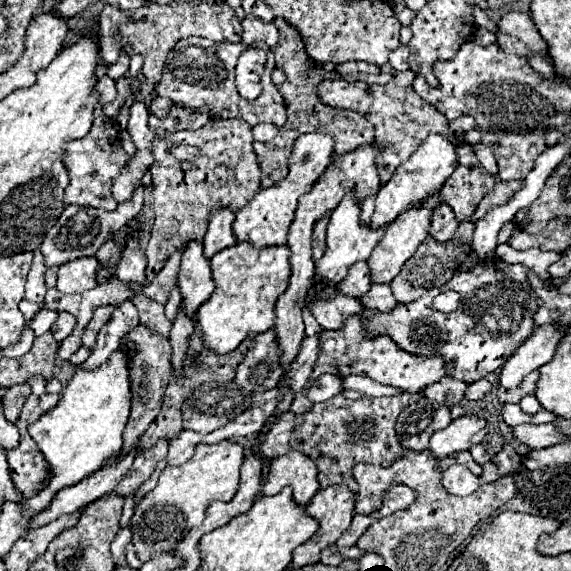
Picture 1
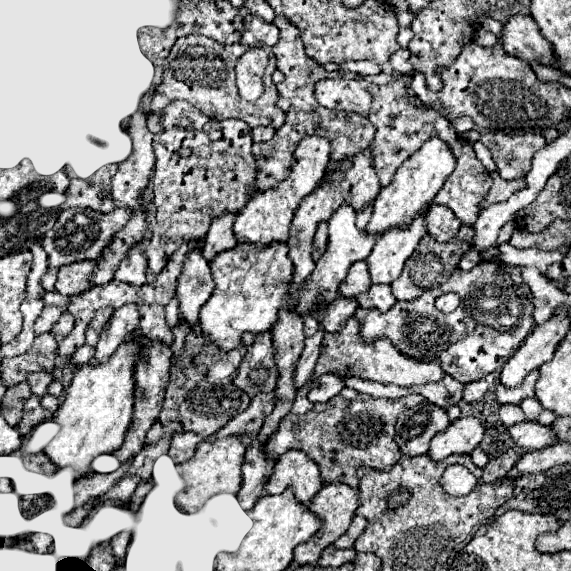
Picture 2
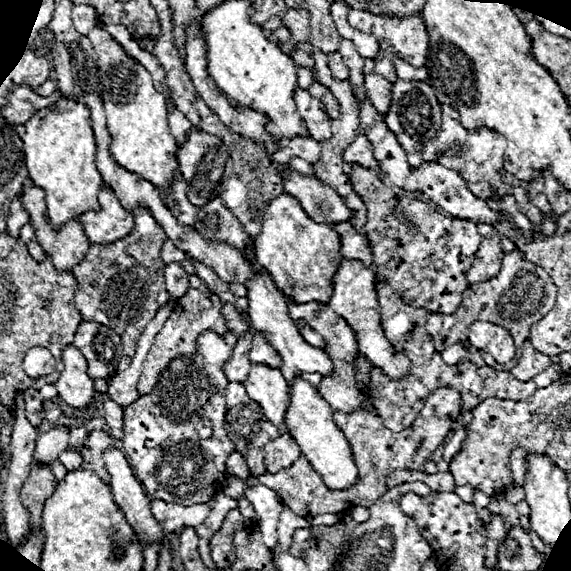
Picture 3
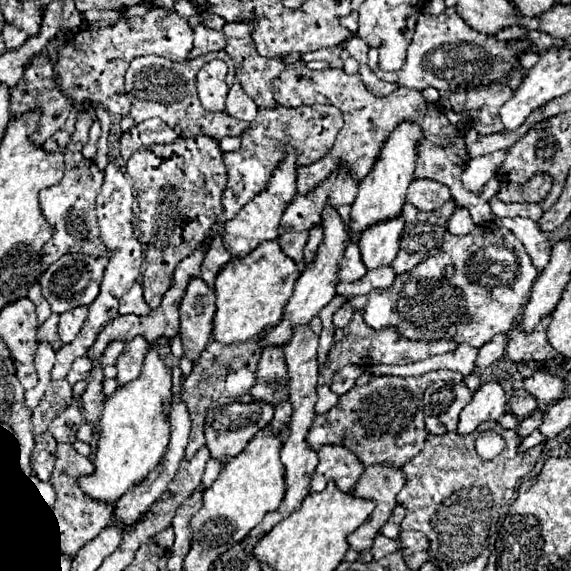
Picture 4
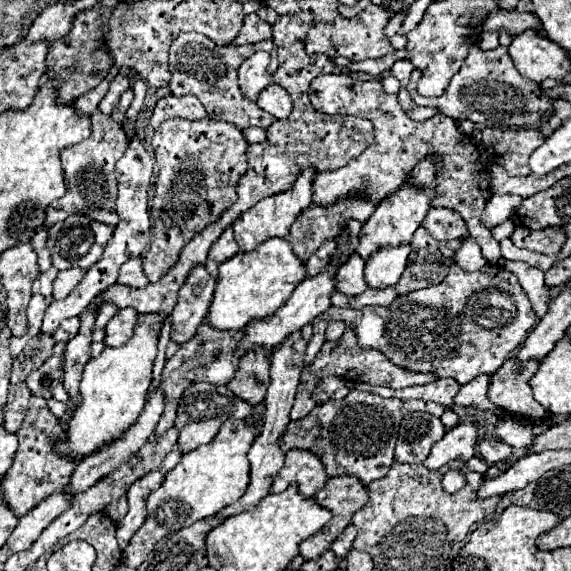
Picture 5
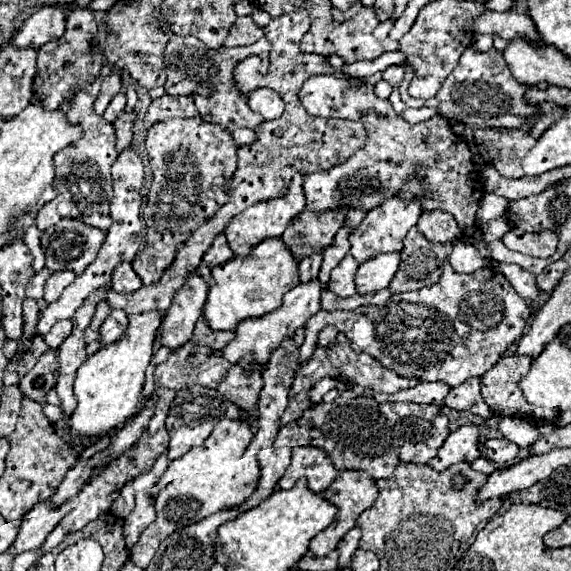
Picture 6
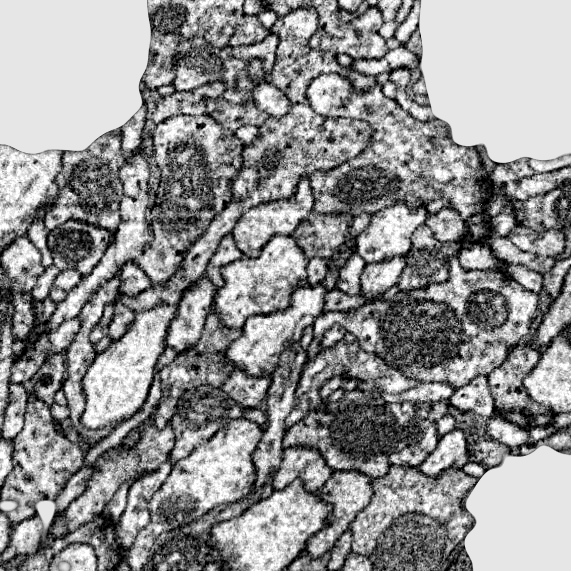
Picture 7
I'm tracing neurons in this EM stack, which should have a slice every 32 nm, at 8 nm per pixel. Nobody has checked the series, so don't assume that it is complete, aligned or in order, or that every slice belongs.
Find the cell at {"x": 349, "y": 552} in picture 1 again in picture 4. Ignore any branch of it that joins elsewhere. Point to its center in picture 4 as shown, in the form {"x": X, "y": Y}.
{"x": 382, "y": 547}

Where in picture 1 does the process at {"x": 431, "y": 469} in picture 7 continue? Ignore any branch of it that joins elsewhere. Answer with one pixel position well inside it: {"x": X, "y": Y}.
{"x": 465, "y": 431}

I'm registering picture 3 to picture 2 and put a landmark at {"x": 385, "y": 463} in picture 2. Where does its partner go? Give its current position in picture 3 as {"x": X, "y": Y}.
{"x": 83, "y": 305}

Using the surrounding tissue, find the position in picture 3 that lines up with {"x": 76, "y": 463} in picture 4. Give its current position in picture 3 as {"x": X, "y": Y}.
{"x": 261, "y": 12}

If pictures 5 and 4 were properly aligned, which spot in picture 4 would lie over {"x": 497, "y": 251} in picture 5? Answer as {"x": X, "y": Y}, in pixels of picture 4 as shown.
{"x": 486, "y": 210}

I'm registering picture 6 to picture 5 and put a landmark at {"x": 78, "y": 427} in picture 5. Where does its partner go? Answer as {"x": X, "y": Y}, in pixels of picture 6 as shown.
{"x": 71, "y": 429}

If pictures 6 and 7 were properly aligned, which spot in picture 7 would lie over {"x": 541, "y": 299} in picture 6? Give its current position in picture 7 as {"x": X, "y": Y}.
{"x": 548, "y": 297}

